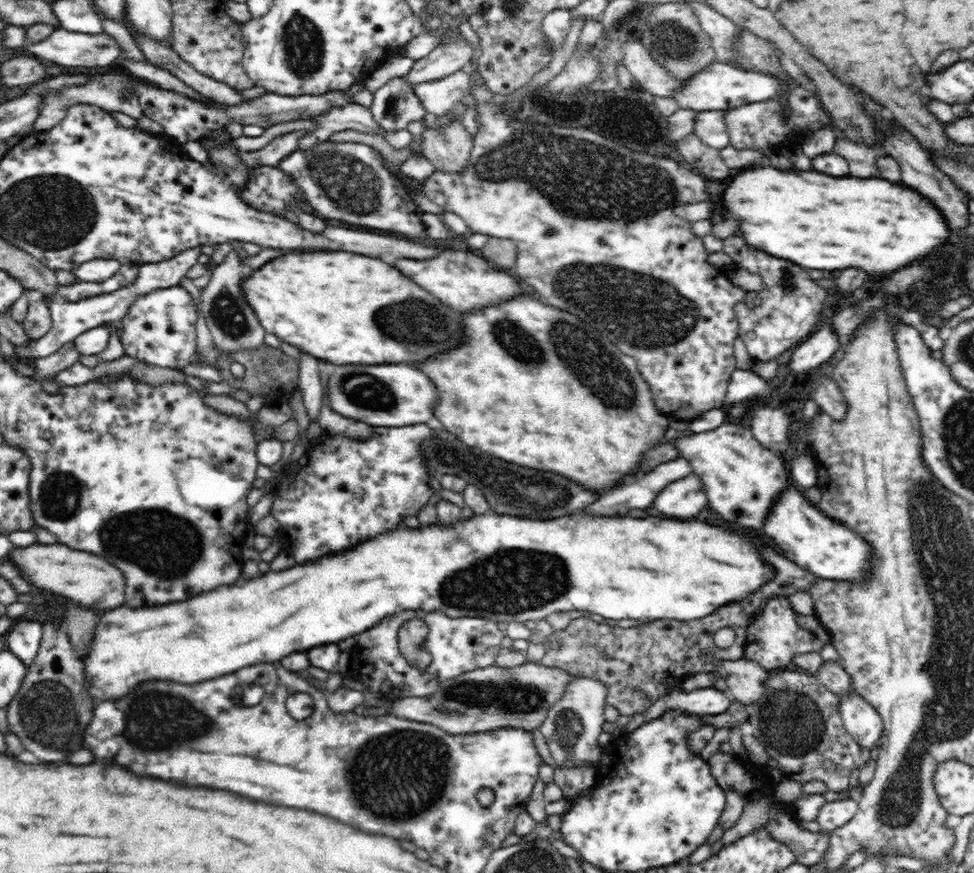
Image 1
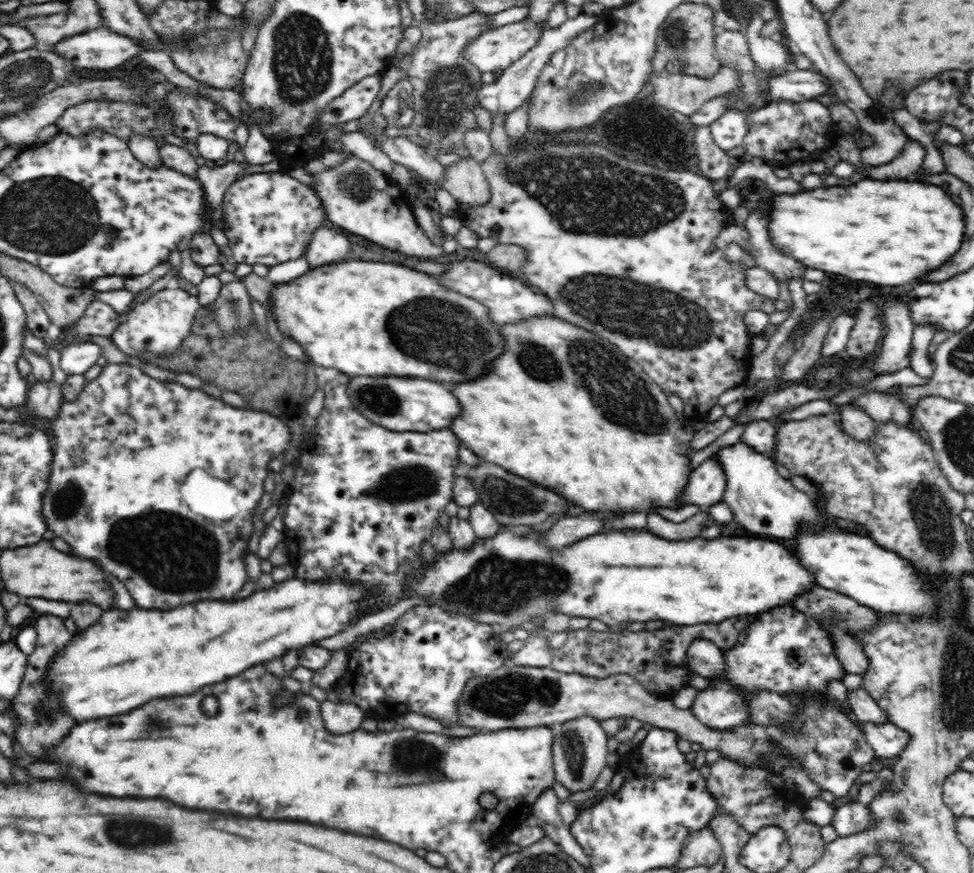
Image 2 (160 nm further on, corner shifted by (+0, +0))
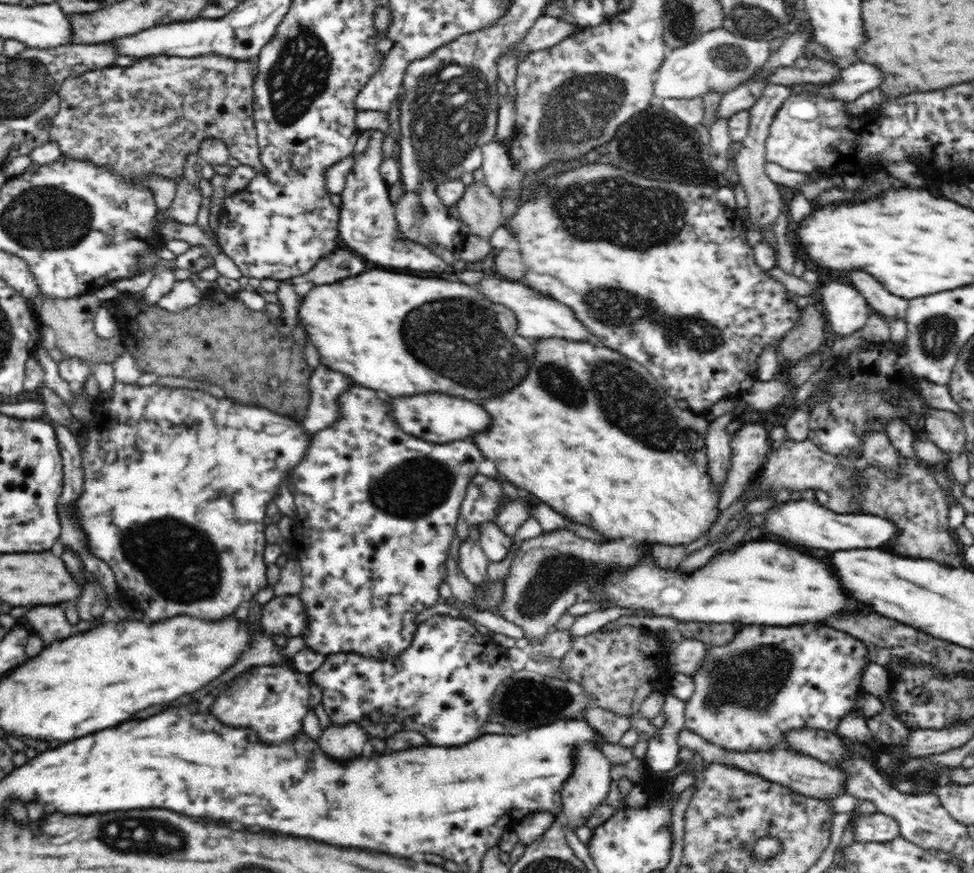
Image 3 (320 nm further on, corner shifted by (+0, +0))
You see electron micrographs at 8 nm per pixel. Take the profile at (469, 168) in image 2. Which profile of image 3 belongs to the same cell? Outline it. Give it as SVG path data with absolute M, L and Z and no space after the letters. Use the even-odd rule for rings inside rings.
M475 181L466 186L464 196L460 196L455 215L464 224L468 224L470 233L490 240L490 236L503 226L503 210L500 199L485 183Z

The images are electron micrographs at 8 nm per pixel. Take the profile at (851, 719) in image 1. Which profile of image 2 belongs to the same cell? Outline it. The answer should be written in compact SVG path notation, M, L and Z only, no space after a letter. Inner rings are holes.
M856 722L858 729L864 733L868 745L874 750L874 756L894 758L908 746L910 733L898 728L894 723L866 724Z

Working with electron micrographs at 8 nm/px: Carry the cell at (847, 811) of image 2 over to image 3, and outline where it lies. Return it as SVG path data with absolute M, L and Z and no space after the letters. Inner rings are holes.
M856 809L856 817L853 819L851 818L850 813L849 820L855 822L854 842L890 842L890 840L894 840L894 838L901 836L898 821L887 814L880 813L879 811L870 814L870 816L866 816Z

